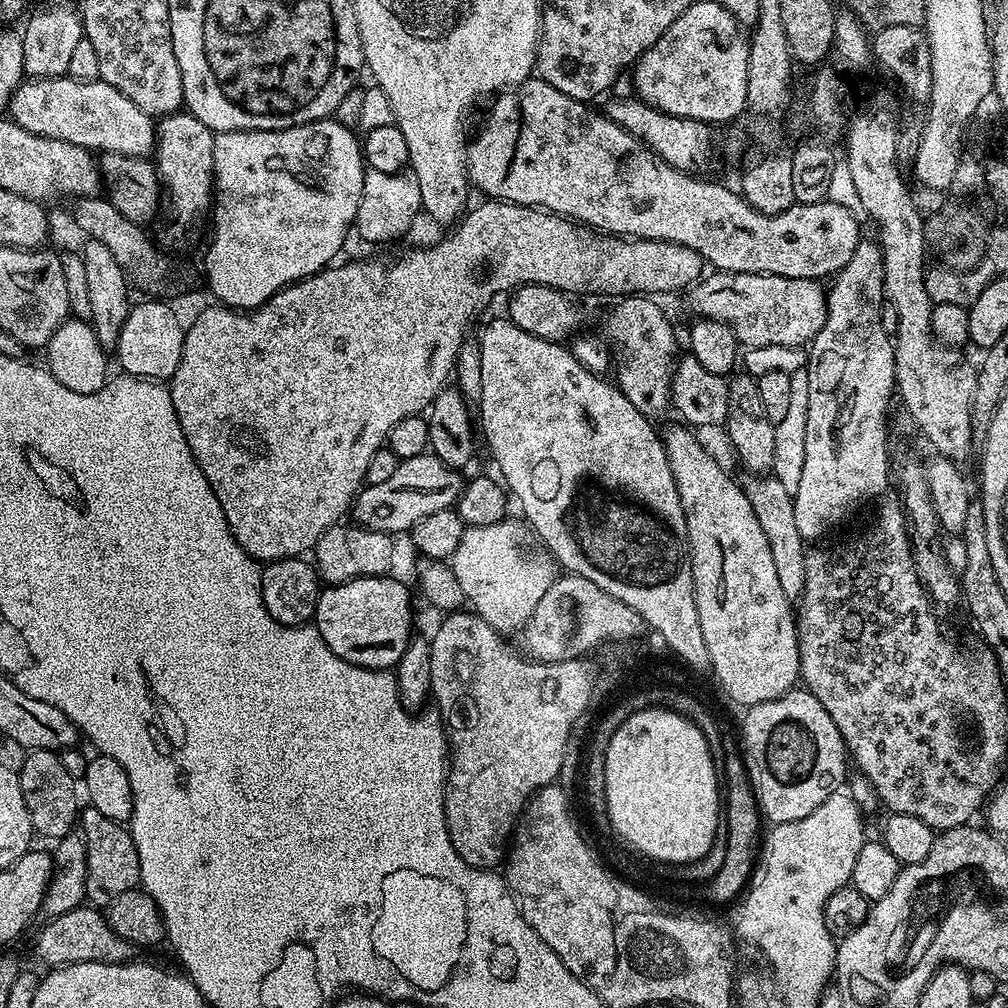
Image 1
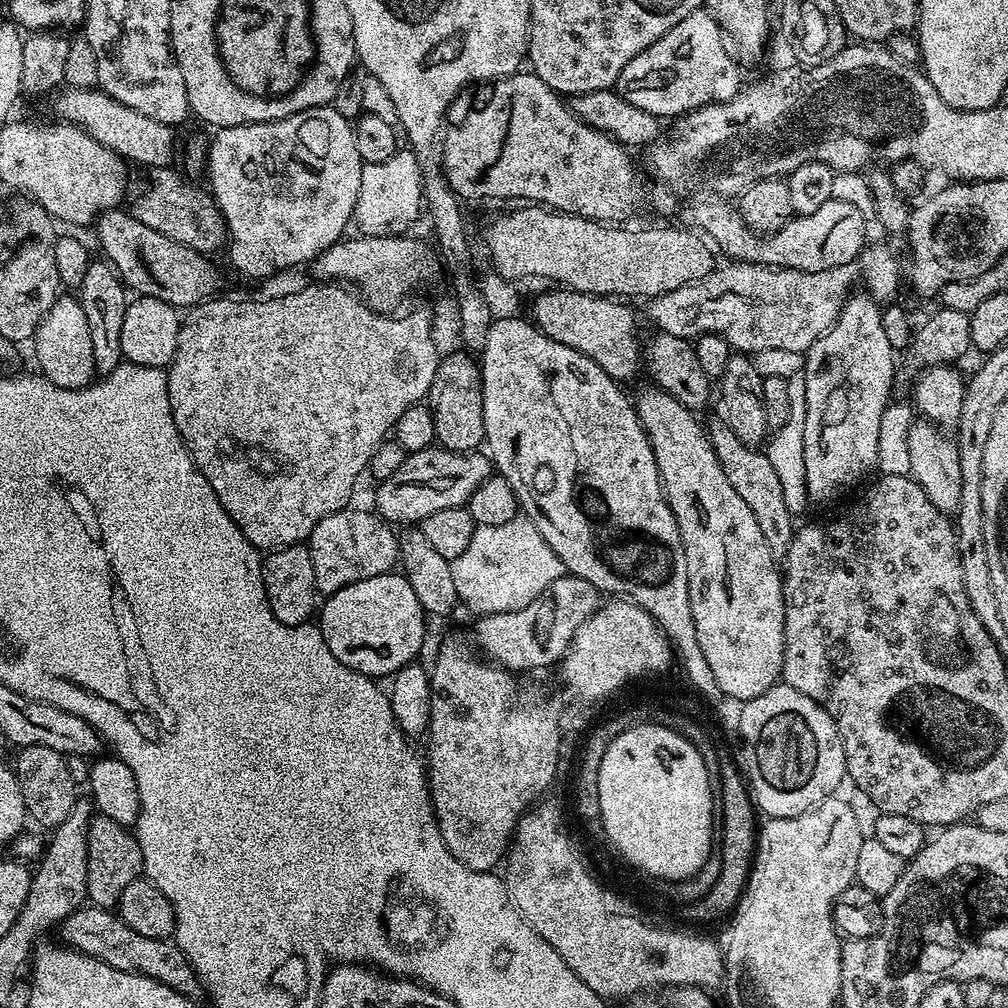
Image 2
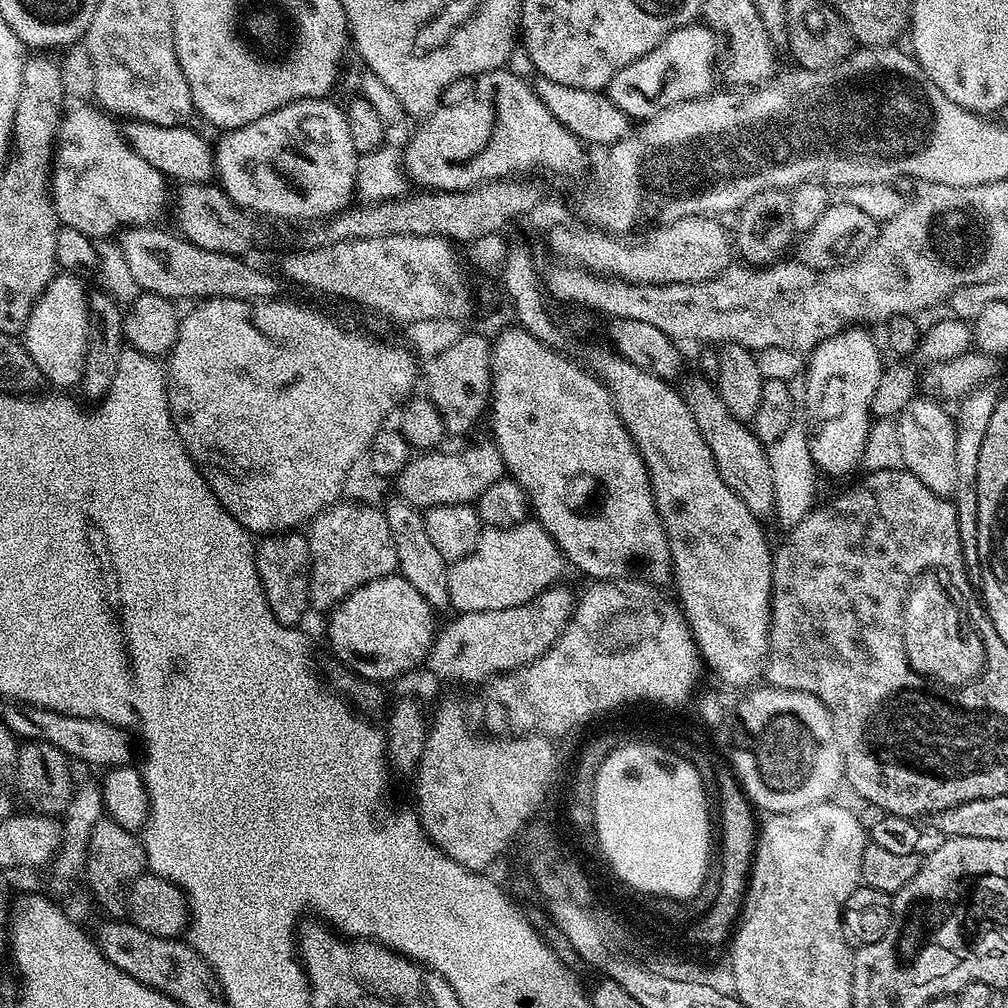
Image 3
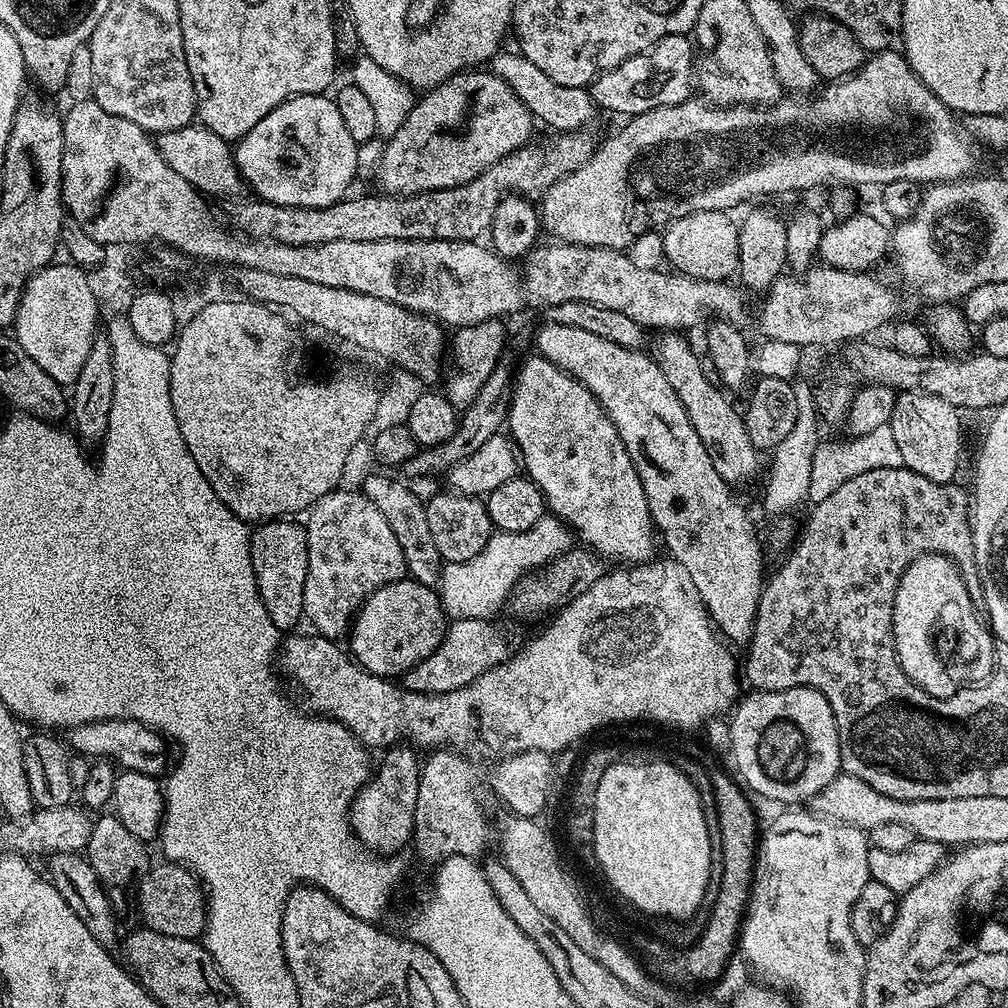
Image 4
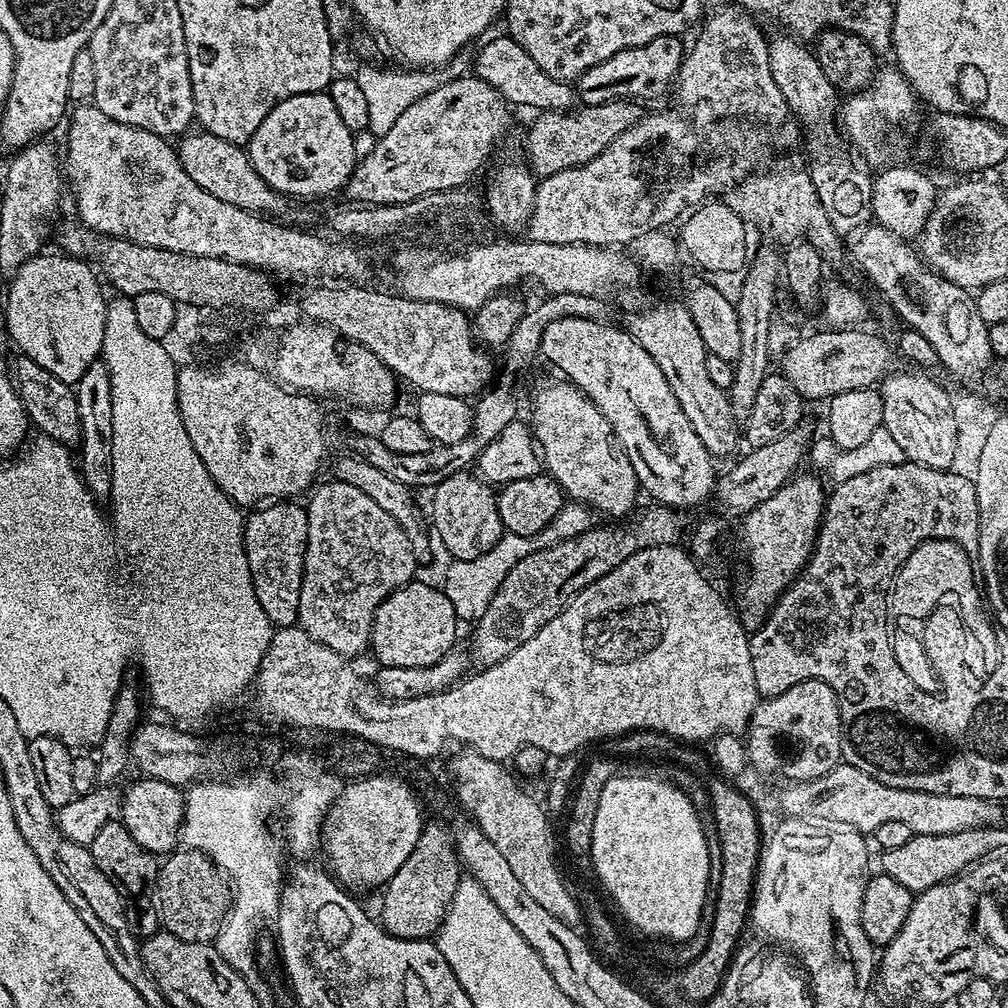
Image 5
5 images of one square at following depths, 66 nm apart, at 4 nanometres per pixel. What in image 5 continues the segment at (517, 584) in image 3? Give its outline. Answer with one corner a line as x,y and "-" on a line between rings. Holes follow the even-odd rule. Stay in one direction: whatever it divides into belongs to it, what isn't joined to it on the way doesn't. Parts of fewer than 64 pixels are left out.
568,502
535,538
504,533
492,549
482,553
477,559
470,561
455,559
451,561
444,584
442,583
442,591
445,592
451,605
454,606
457,619
462,622
464,620
469,620
469,622
478,621
486,612
486,608
488,608
506,574
522,558
532,553
536,548
551,547
567,539
575,540
577,536
589,531
595,525
595,523
593,524
593,516
595,516
593,511
587,505
579,502

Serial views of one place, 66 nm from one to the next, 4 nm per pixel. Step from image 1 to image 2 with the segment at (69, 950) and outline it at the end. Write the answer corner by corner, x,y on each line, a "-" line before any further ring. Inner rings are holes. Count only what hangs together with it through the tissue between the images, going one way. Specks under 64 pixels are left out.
81,906
71,912
59,925
58,933
65,945
76,951
98,958
119,972
136,972
146,978
154,978
182,995
192,998
201,991
202,985
196,972
188,964
186,954
172,940
155,940
130,930
115,911
95,906

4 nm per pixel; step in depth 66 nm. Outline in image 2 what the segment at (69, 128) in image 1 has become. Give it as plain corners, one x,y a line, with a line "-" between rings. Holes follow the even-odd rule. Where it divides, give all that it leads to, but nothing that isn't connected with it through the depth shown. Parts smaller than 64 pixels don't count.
65,87
56,98
56,112
61,121
78,125
86,130
86,134
102,142
102,146
124,157
125,161
133,165
145,164
145,169
148,170
166,168
173,163
172,155
176,152
173,125
154,122
154,118
146,118
138,114
138,110
130,110
130,106
122,106
122,102
110,98
96,88

